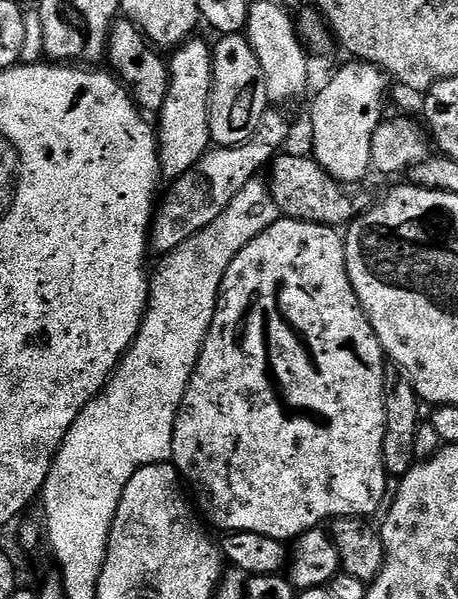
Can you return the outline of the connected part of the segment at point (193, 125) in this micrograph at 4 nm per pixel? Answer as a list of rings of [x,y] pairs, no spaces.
[[[189,38],[171,53],[168,60],[168,89],[166,102],[158,114],[158,151],[160,175],[165,181],[177,180],[190,170],[209,151],[212,144],[208,103],[212,101],[212,54],[211,43]]]

